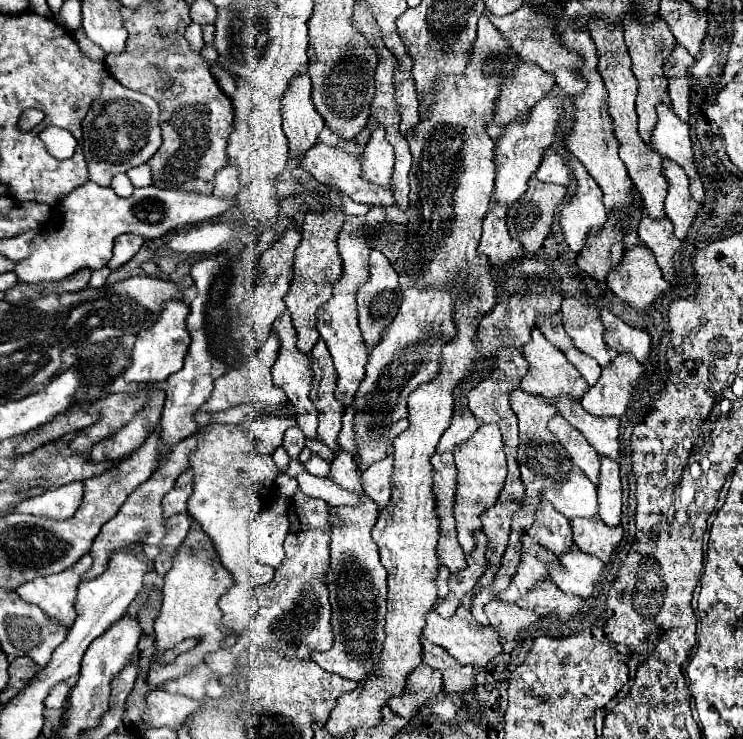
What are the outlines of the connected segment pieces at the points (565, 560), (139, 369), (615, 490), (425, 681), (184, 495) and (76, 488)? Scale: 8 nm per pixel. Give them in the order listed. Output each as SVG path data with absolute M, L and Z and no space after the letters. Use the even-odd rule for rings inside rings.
M572 547L558 557L558 565L548 565L550 579L564 591L576 593L588 599L598 583L604 563L596 555L586 555L584 551Z
M172 299L164 303L158 315L158 321L152 327L138 333L138 339L132 349L132 363L122 375L128 383L138 383L138 385L160 383L160 381L166 381L172 373L182 369L184 355L188 353L188 343L190 343L186 317L188 317L188 305L182 299Z
M600 457L600 483L598 483L598 517L614 527L620 525L622 513L622 483L618 463Z
M420 663L412 675L408 675L408 683L400 697L392 697L388 707L402 715L404 719L412 719L414 711L428 705L430 699L434 699L442 691L442 677L436 669L428 667L426 663Z
M184 471L178 477L172 491L164 497L164 503L162 503L164 519L168 519L172 515L178 515L178 513L186 513L186 501L188 501L190 495L192 495L192 473Z
M68 483L58 489L48 489L40 495L28 497L20 501L12 511L30 513L44 519L66 519L72 517L76 507L80 507L82 499L82 483Z

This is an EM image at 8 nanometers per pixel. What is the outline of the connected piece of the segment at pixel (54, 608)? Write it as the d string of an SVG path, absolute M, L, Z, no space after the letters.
M84 555L74 567L46 575L34 581L28 581L16 589L22 601L38 605L44 613L50 615L52 623L70 629L76 617L74 611L74 597L80 583L80 575L92 567L92 557Z

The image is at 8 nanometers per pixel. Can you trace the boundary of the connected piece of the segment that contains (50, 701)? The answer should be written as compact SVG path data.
M72 681L58 683L58 685L54 687L54 691L52 691L52 697L48 697L48 699L44 701L44 705L46 705L48 709L58 709L58 707L62 707L64 701L66 701L66 695L68 695L68 691L70 691L70 687L72 687Z

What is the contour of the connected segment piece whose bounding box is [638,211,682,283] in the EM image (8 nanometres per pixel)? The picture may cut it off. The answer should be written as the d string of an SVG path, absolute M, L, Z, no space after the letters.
M646 211L642 215L640 227L638 227L638 237L644 245L650 247L650 251L656 257L658 267L662 269L662 275L666 281L674 281L674 265L672 265L672 255L680 249L682 241L674 237L672 231L672 221L668 217L664 219L652 219Z

